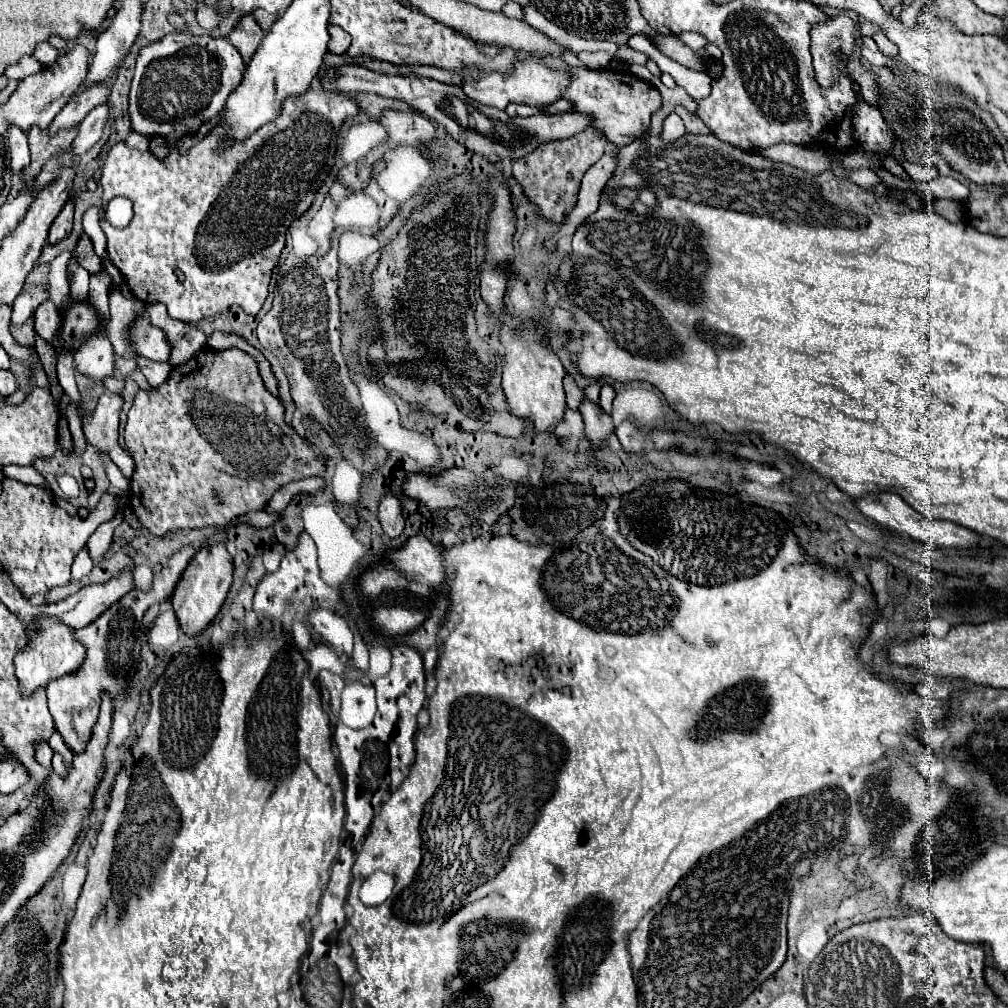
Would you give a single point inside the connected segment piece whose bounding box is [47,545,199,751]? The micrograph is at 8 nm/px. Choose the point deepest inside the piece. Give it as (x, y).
(113, 650)

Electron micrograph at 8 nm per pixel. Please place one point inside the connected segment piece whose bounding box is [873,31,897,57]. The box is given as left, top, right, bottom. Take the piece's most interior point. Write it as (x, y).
(887, 48)

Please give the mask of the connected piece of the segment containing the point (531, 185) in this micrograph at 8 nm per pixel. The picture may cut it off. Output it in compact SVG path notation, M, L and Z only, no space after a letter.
M593 127L569 139L555 139L541 143L535 151L527 153L521 159L511 161L513 177L515 181L519 181L529 201L541 209L541 215L551 223L559 223L559 207L575 207L583 173L599 159L599 155L605 153L607 145L609 141L605 139L605 135L597 133L597 129Z

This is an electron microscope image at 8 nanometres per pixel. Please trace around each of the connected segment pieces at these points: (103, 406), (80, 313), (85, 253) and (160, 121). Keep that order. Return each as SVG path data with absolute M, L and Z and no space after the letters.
M101 395L91 417L83 419L83 431L87 443L105 451L111 461L129 479L133 475L133 459L119 447L119 413L123 407L123 395Z
M71 303L63 315L63 333L69 349L77 349L77 345L97 331L99 315L93 305L89 303Z
M81 233L79 241L77 241L77 247L73 251L73 257L77 257L77 263L81 267L85 267L89 273L99 273L103 269L101 257L97 257L97 253L93 251L91 239L85 233Z
M189 31L167 33L159 41L153 41L139 51L129 95L133 131L147 137L163 135L169 143L173 139L181 139L183 133L195 129L195 119L213 119L223 109L229 93L237 89L237 83L241 83L243 71L243 59L229 41L215 41L211 35L193 35Z

